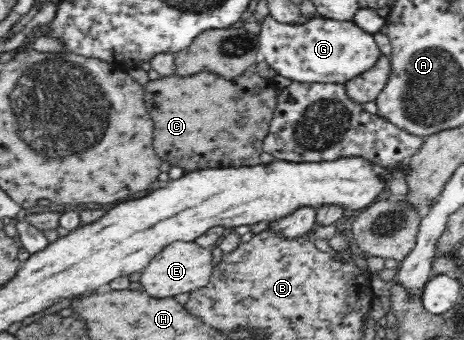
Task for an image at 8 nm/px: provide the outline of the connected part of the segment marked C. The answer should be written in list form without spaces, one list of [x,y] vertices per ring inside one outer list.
[[[251,68],[248,71],[245,71],[243,75],[239,75],[239,77],[231,81],[227,81],[227,79],[209,72],[191,75],[191,77],[177,77],[177,75],[175,74],[173,76],[157,79],[156,81],[149,80],[149,82],[144,85],[144,88],[145,103],[147,106],[147,110],[149,110],[150,118],[154,123],[153,147],[162,161],[167,161],[175,167],[185,167],[185,171],[189,172],[193,170],[207,169],[209,167],[251,167],[259,165],[259,163],[261,163],[263,141],[265,139],[265,136],[269,133],[270,120],[273,117],[273,111],[275,111],[275,107],[277,107],[277,97],[279,97],[279,91],[281,90],[277,87],[277,84],[275,84],[274,79],[265,79],[265,77],[261,77],[261,75],[258,75],[254,68]]]

